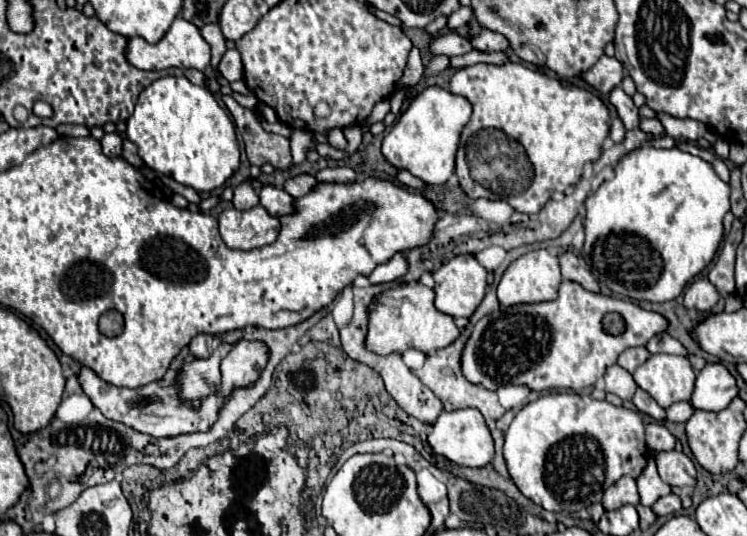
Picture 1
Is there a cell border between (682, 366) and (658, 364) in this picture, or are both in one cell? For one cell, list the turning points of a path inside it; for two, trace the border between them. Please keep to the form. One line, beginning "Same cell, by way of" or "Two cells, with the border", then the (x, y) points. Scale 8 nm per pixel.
Same cell, by way of (661, 361)

